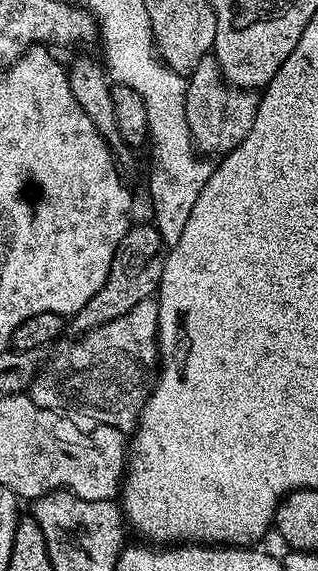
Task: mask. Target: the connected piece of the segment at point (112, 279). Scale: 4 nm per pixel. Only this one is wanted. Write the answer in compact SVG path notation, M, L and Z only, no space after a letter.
M140 223L128 227L117 253L113 253L113 265L109 265L109 277L105 285L85 301L82 309L70 320L69 327L75 333L92 331L94 327L105 325L133 309L140 301L152 298L158 292L163 266L167 260L165 244L161 233L151 223Z

